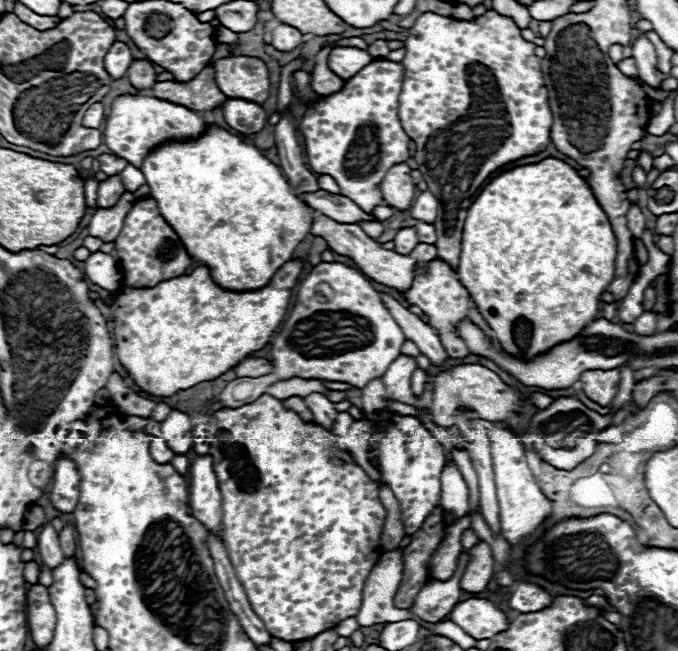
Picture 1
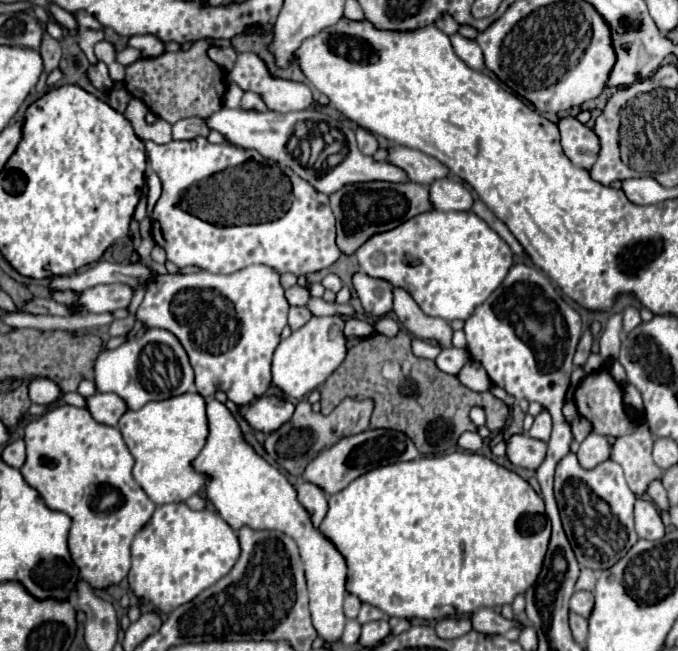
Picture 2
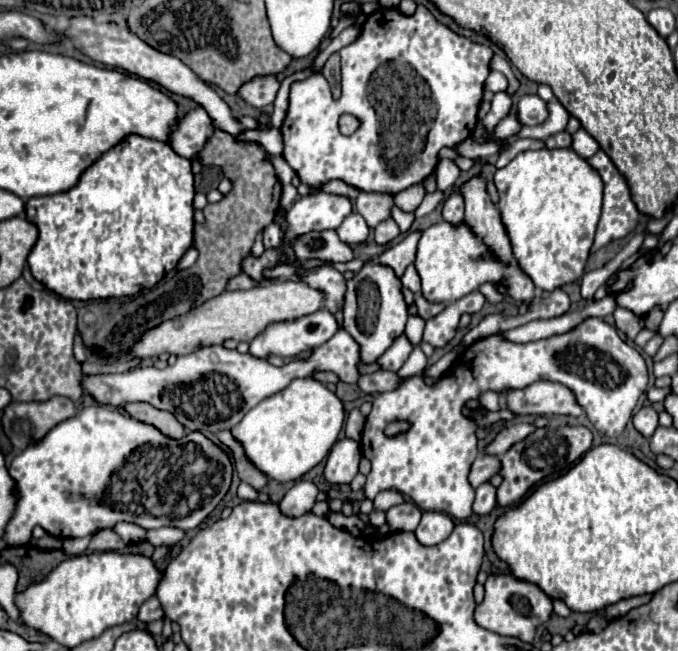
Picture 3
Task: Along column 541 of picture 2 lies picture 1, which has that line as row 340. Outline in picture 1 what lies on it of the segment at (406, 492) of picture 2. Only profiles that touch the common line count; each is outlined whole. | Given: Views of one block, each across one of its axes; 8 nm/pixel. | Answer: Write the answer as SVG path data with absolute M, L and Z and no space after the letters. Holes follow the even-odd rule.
M546 158L538 164L516 166L508 172L496 176L488 186L484 186L484 190L480 192L480 196L472 202L472 206L468 210L468 218L466 218L466 224L464 224L464 230L462 230L460 264L458 264L456 272L458 272L460 284L468 290L470 298L474 300L482 318L492 328L492 332L494 332L496 340L500 342L502 350L516 356L516 358L536 358L540 354L546 354L552 346L556 346L560 342L568 342L568 338L574 338L576 334L580 334L580 330L584 330L584 326L588 326L588 322L596 320L596 314L600 310L598 308L600 296L614 278L614 258L616 258L616 236L612 232L608 216L604 214L604 210L596 202L596 198L594 198L590 186L586 184L586 180L582 176L578 176L578 172L574 168L570 168L568 164L564 164L562 160Z

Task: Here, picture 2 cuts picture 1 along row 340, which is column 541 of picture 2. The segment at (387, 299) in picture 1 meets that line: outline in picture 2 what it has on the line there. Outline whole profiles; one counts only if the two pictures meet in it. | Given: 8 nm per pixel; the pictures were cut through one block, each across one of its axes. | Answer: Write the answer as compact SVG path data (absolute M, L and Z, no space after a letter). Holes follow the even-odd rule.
M548 410L540 412L528 432L528 436L536 438L536 440L542 440L542 442L548 442L550 440L550 434L552 434L552 418L548 414Z

